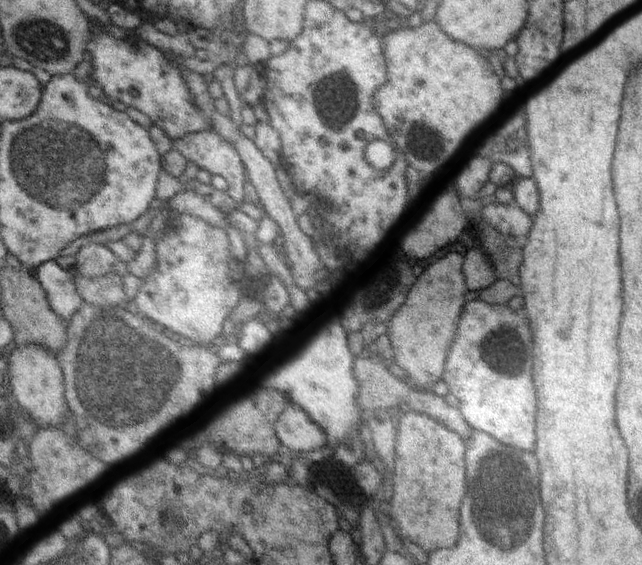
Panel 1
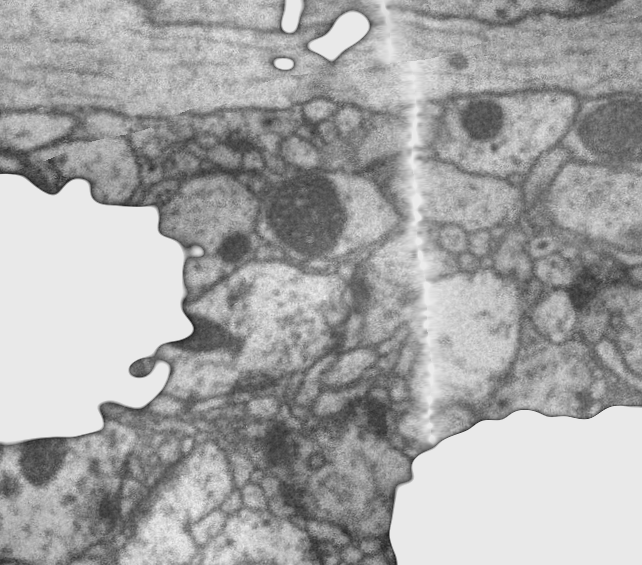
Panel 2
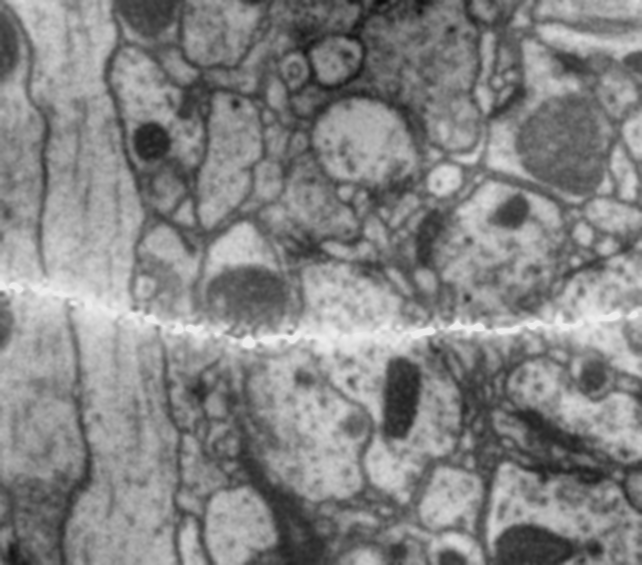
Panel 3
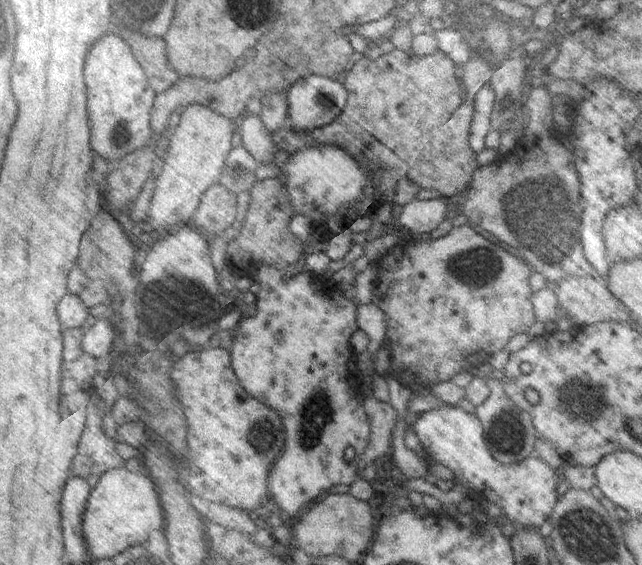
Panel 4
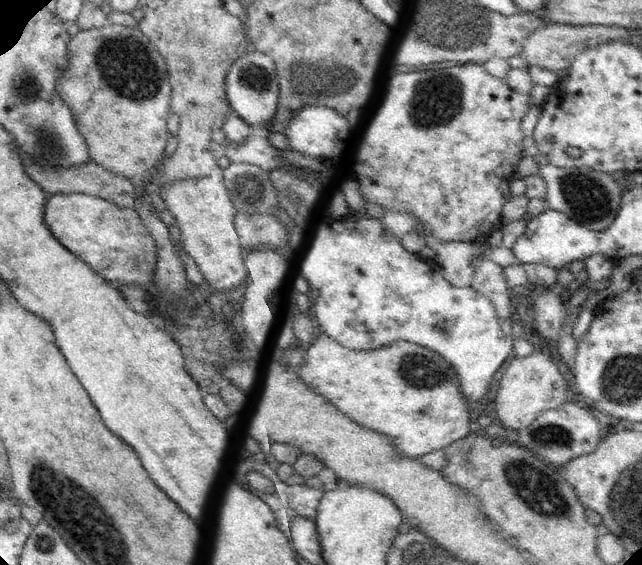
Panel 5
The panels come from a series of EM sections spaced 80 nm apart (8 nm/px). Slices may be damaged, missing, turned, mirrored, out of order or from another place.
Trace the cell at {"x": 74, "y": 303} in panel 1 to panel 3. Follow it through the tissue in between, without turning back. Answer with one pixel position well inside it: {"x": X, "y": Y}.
{"x": 626, "y": 175}

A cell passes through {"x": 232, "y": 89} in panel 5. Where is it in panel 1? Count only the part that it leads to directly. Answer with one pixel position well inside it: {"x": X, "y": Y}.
{"x": 297, "y": 430}

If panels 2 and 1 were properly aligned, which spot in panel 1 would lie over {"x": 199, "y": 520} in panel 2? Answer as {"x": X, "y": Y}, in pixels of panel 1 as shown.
{"x": 141, "y": 108}

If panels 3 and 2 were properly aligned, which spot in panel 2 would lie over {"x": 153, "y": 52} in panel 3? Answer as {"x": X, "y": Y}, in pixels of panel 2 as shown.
{"x": 575, "y": 131}

